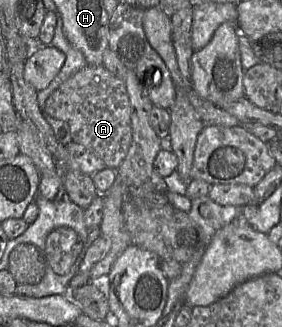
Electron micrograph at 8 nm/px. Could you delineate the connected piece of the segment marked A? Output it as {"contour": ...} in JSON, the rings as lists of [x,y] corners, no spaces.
{"contour":[[[102,65],[86,66],[62,83],[47,99],[45,112],[69,125],[72,142],[97,155],[106,167],[116,170],[126,157],[132,142],[131,106],[125,82]]]}

